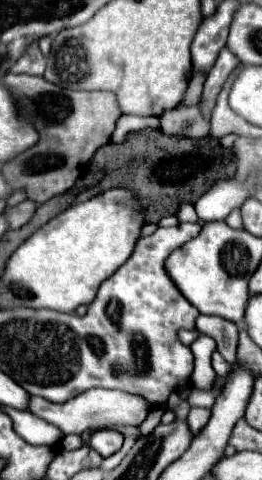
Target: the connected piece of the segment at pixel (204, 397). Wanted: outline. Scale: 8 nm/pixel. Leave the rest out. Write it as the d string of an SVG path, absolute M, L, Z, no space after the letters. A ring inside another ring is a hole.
M192 388L188 402L191 407L203 407L211 409L215 403L215 400L216 397L211 391Z

